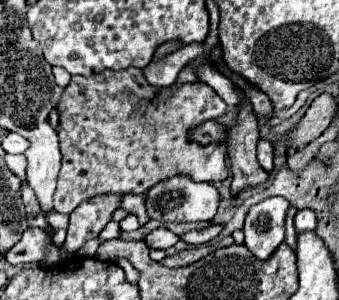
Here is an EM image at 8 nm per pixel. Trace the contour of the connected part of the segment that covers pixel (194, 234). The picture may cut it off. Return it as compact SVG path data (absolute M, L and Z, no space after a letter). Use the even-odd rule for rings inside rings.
M212 224L208 228L202 228L202 230L192 230L192 232L186 232L182 236L184 242L188 244L194 244L194 246L200 246L200 244L208 244L210 240L214 240L220 232L222 232L224 224Z

